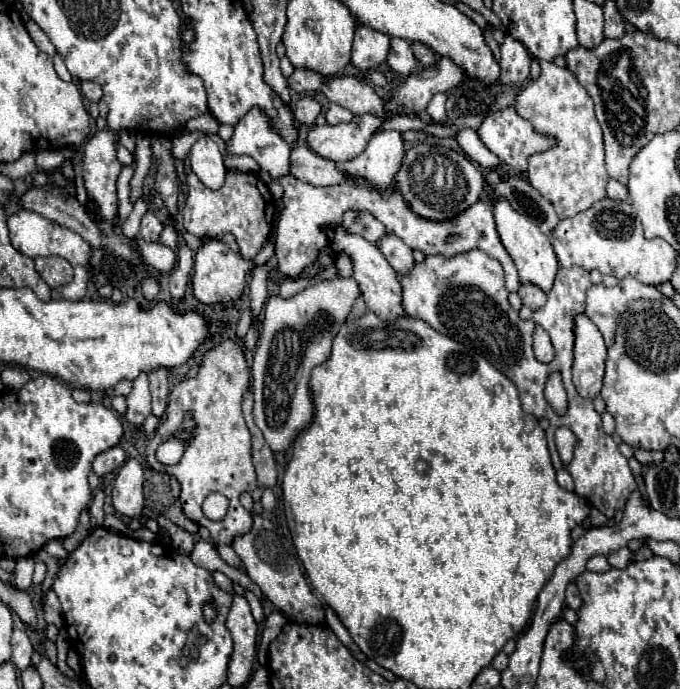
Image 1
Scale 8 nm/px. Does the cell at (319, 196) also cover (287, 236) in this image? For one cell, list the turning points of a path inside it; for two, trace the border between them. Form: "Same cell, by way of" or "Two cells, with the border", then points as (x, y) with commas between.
Same cell, by way of (300, 236)

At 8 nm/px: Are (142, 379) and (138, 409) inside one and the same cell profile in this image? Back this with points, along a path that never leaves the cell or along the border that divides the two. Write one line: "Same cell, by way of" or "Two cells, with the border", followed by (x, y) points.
Same cell, by way of (139, 394)

